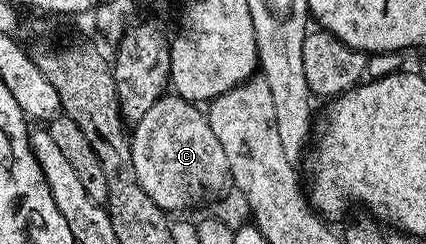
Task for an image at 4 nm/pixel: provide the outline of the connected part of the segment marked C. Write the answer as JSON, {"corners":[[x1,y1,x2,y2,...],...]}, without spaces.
{"corners":[[166,95,131,129,131,159,135,159,139,187,169,215,181,215,184,209,217,201,231,189,227,155,211,131,208,116,197,109,194,102]]}

